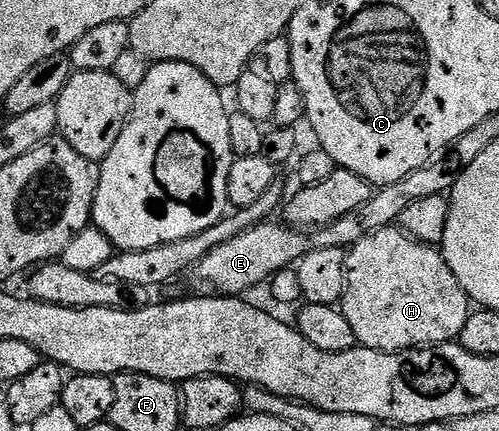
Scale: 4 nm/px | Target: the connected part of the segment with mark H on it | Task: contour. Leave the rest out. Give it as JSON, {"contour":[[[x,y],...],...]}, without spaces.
{"contour":[[[392,225],[357,241],[347,251],[347,284],[341,300],[343,316],[353,325],[358,346],[378,351],[409,351],[458,340],[473,304],[457,285],[442,250],[417,241]]]}

